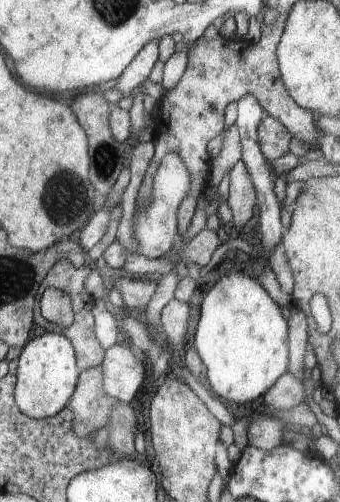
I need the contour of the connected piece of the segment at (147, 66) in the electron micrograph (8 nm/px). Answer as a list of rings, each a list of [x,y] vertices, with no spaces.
[[[159,37],[145,43],[141,50],[133,57],[133,60],[123,69],[121,75],[107,87],[118,91],[123,97],[139,86],[145,79],[158,60]]]

